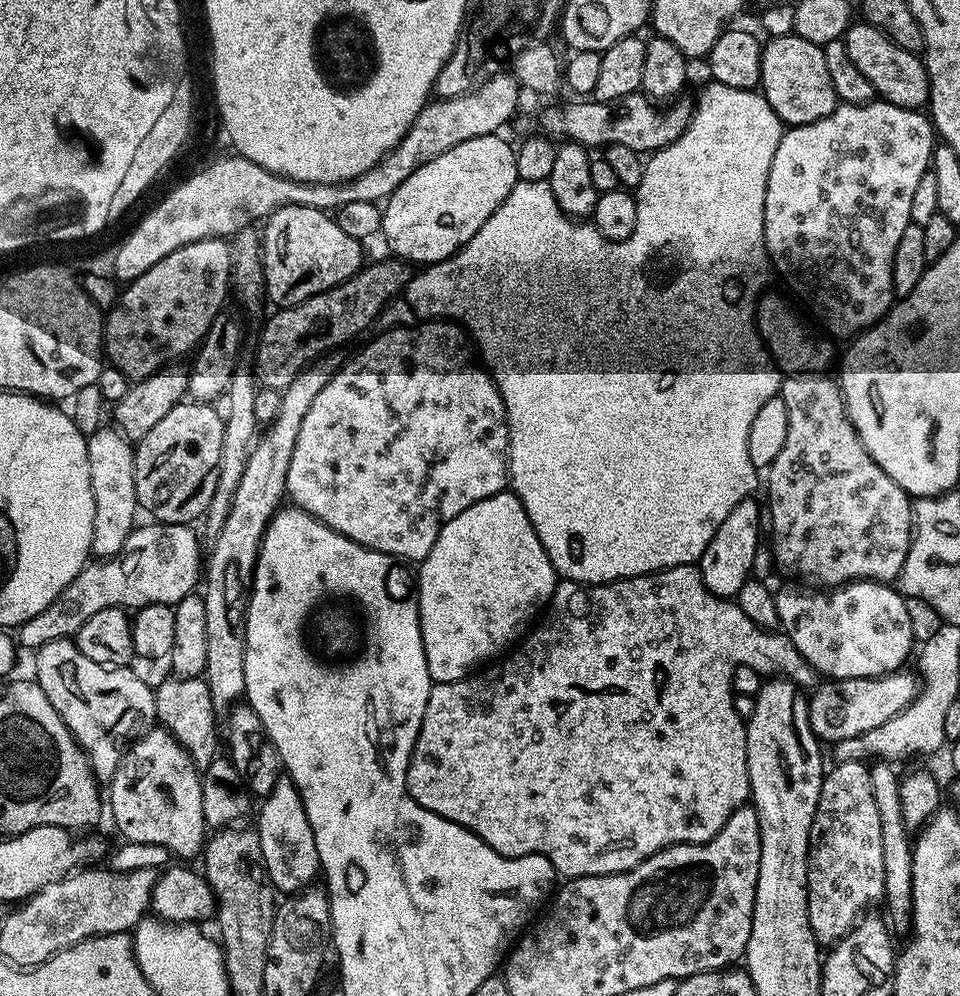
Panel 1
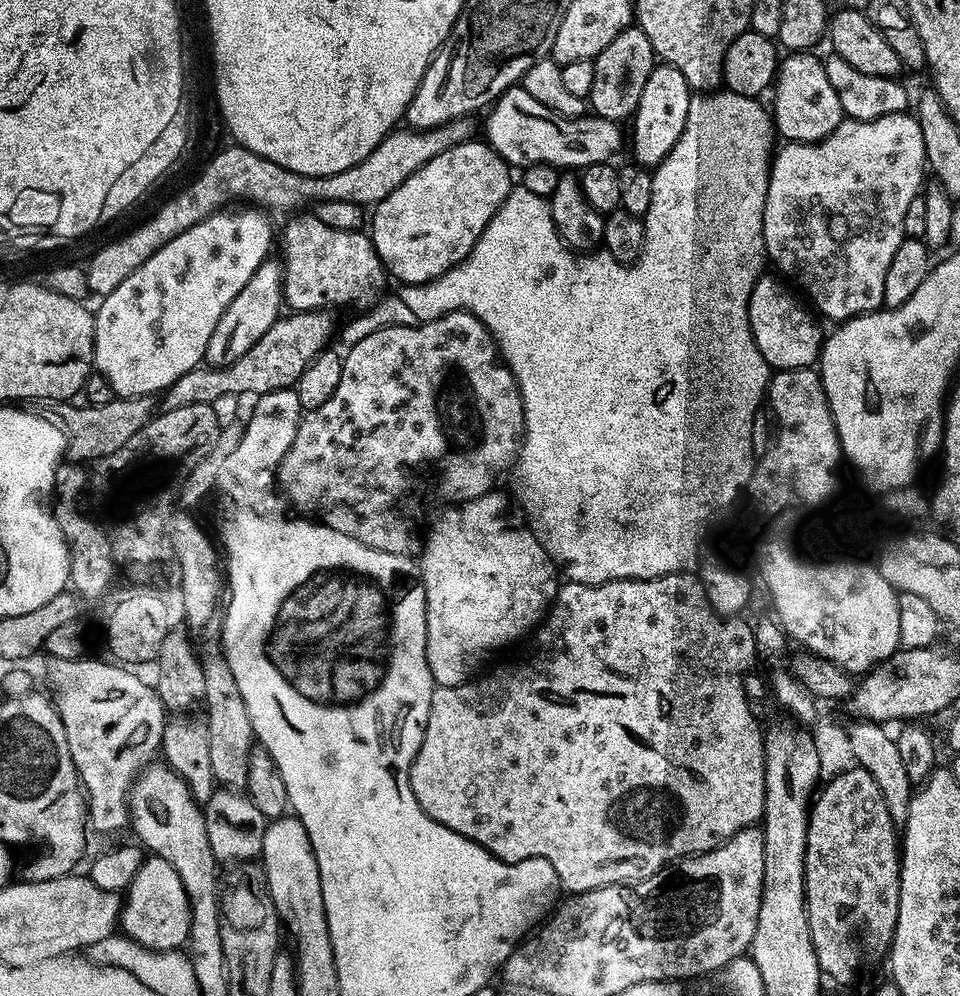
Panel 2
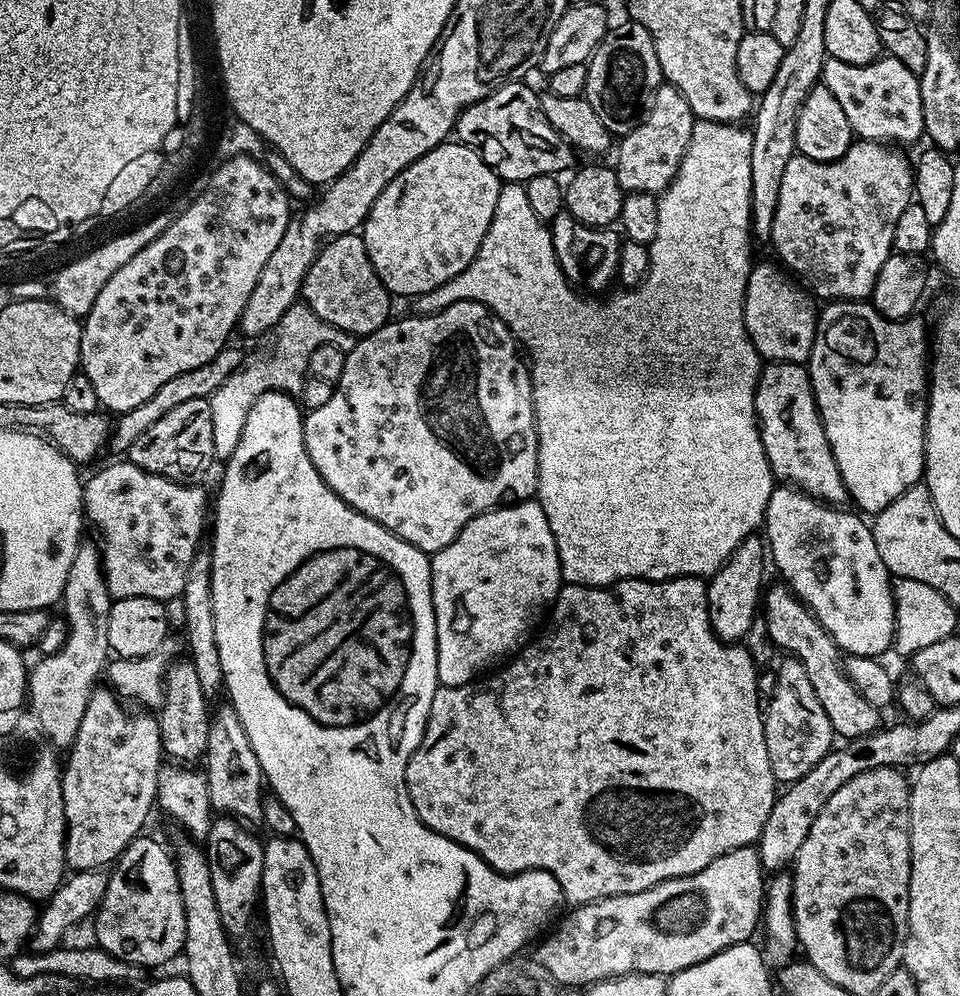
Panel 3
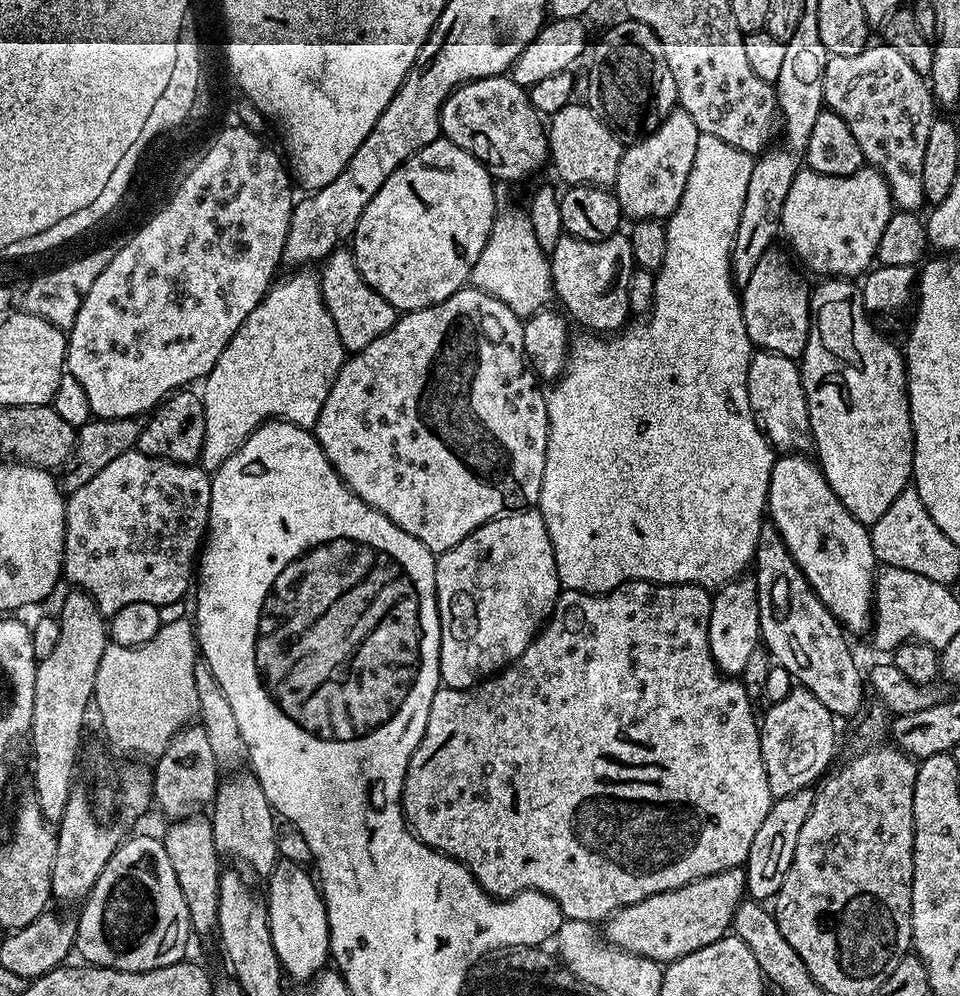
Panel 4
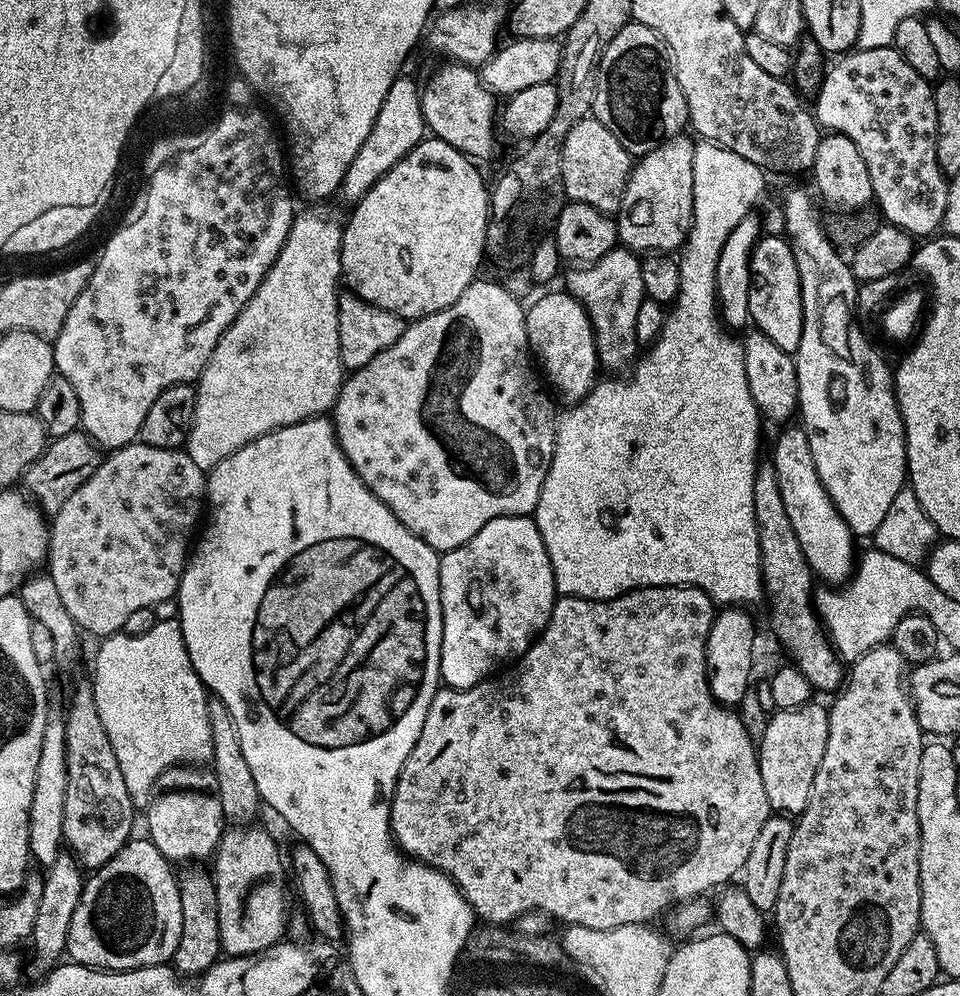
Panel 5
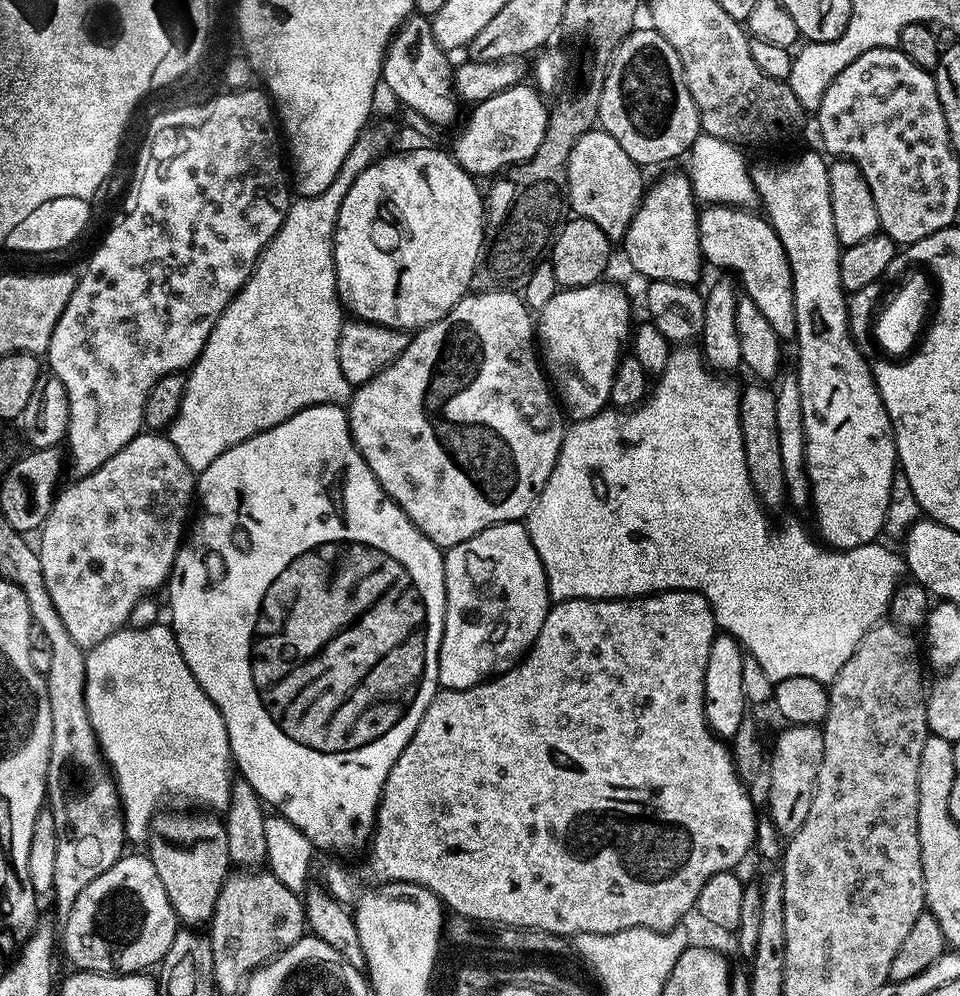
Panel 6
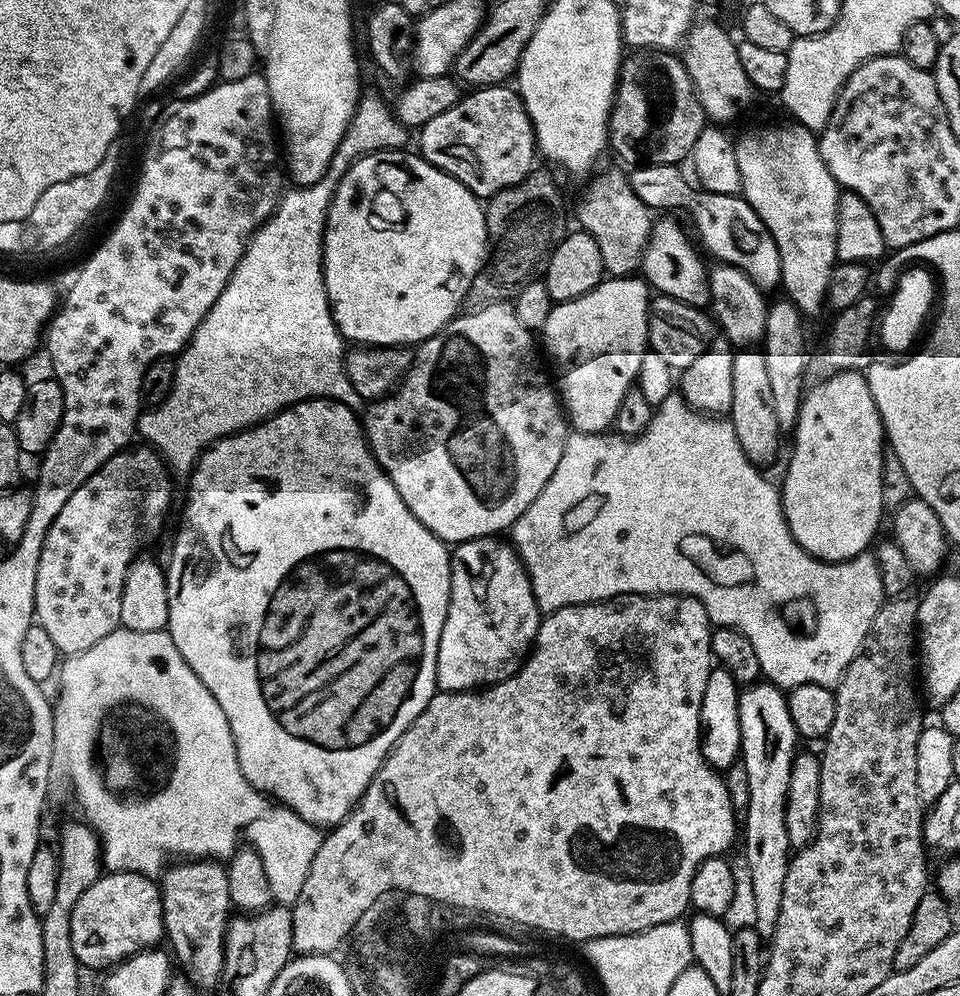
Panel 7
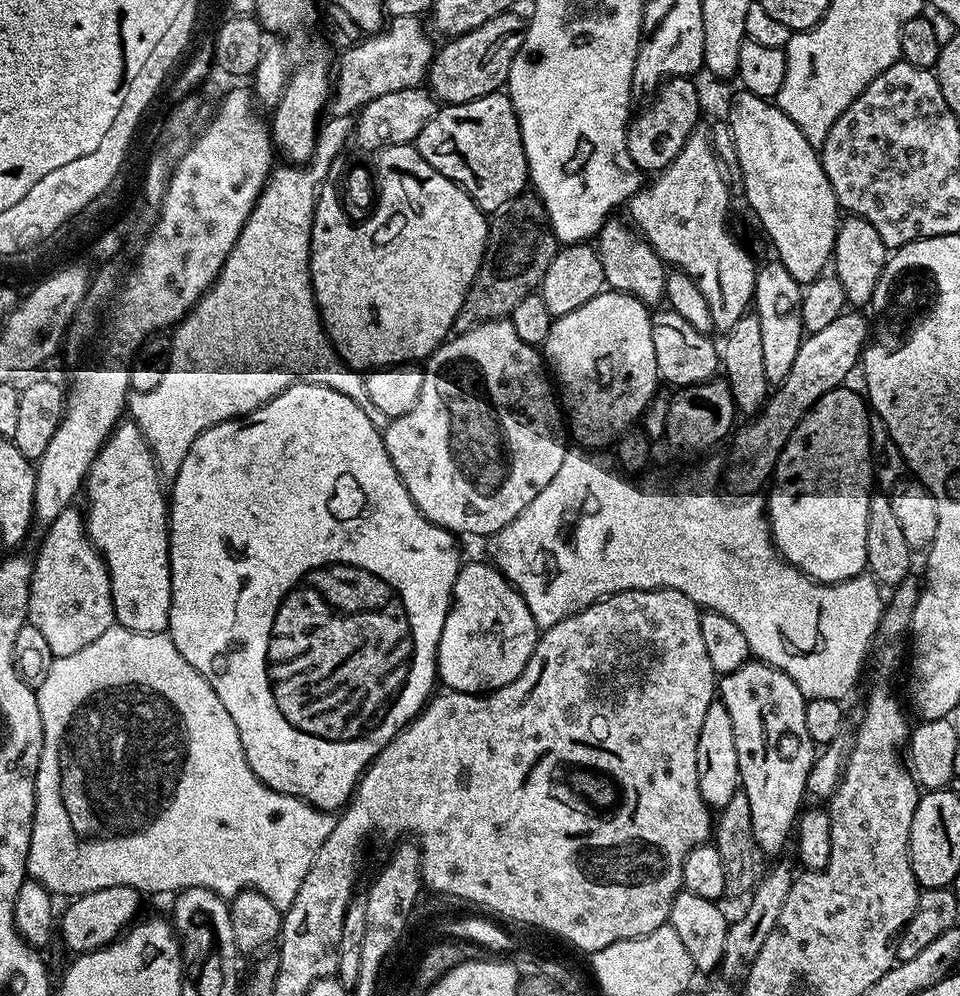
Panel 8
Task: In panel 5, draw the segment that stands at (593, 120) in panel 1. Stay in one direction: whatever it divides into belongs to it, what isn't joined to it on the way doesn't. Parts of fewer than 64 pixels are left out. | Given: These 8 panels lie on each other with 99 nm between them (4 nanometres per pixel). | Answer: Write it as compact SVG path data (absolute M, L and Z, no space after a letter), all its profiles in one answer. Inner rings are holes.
M444 62L420 88L420 105L425 129L435 139L454 146L469 159L488 158L496 148L498 100L481 80L475 67ZM497 104L497 108L496 108Z

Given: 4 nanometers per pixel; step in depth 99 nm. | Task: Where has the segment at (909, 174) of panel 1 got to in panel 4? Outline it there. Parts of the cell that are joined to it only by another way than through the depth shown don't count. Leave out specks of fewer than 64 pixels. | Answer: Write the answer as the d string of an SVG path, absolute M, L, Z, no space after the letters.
M871 166L860 168L849 176L831 176L815 172L805 167L794 178L790 194L786 194L786 206L782 206L780 227L783 239L788 239L796 256L820 278L860 278L873 267L878 250L878 241L882 239L882 230L890 222L894 205L888 184L883 174Z

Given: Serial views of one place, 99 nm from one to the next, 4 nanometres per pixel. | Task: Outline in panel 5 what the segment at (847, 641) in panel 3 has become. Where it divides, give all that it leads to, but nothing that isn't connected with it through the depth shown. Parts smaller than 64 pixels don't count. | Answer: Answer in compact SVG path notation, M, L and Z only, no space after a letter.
M792 426L781 427L784 429L781 430L770 456L774 474L778 474L778 487L782 493L782 503L786 506L786 515L794 525L794 534L798 534L798 546L802 546L802 554L813 573L819 579L821 576L829 585L843 585L851 577L858 560L857 541L850 526L846 526L842 514L838 514L834 502L826 494L818 478L818 470L814 470L810 438L806 438L803 427L788 427Z

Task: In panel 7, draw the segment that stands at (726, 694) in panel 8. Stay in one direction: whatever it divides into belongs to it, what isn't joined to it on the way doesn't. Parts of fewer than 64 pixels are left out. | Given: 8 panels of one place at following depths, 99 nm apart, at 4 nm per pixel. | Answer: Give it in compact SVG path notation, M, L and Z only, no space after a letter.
M757 682L751 686L745 687L740 694L740 757L745 764L748 774L748 782L750 784L750 800L747 811L742 816L742 844L744 840L744 860L748 863L746 873L748 874L751 885L754 886L755 911L757 914L757 922L755 931L759 932L761 937L771 938L774 930L778 926L778 914L782 914L782 889L786 887L786 874L788 873L788 862L790 853L793 851L790 838L786 838L786 794L790 790L790 772L794 766L794 758L798 751L798 735L794 726L794 721L790 716L790 710L787 708L788 698L781 689L777 688L771 682Z

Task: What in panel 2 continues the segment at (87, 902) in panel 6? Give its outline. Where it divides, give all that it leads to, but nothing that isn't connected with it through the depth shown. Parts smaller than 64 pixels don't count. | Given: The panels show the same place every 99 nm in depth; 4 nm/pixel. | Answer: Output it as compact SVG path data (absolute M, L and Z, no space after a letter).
M149 855L144 858L140 869L123 893L119 931L143 948L171 952L187 945L191 921L186 890L182 886L182 878L178 878L178 870L174 870L170 862L157 856Z

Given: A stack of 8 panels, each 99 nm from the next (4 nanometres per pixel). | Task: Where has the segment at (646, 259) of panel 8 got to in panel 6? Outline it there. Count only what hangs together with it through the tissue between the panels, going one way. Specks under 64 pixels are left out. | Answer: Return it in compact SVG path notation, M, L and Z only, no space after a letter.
M597 126L582 134L578 142L574 142L574 150L570 150L567 207L571 211L573 208L579 219L594 222L609 240L623 241L646 191L646 179L640 172L643 172L641 165L636 164L608 132Z

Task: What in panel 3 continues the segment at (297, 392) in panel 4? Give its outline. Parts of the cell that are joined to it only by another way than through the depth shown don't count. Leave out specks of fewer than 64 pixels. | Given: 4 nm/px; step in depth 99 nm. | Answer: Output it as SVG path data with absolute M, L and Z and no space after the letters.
M297 302L292 305L274 329L276 344L284 348L284 356L271 356L264 352L253 360L245 359L235 374L226 378L221 388L210 397L210 418L214 418L214 450L217 457L227 458L234 454L234 446L238 446L238 438L242 438L242 426L246 426L246 414L250 414L250 406L258 402L264 392L286 392L297 394L304 388L304 375L308 372L308 363L312 360L316 348L320 348L329 340L336 344L342 340L337 328L330 327L318 319L307 304Z

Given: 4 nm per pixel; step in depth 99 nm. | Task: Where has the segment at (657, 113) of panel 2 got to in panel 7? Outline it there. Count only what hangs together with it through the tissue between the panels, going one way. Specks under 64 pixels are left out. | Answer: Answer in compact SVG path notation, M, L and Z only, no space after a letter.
M657 219L653 223L650 238L646 242L642 276L659 295L669 296L677 299L678 302L688 303L692 307L704 310L709 307L712 299L708 285L710 268L709 265L704 265L705 257L700 252L701 257L696 253L697 245L694 243L693 237L689 236L684 233L684 228L678 221Z

